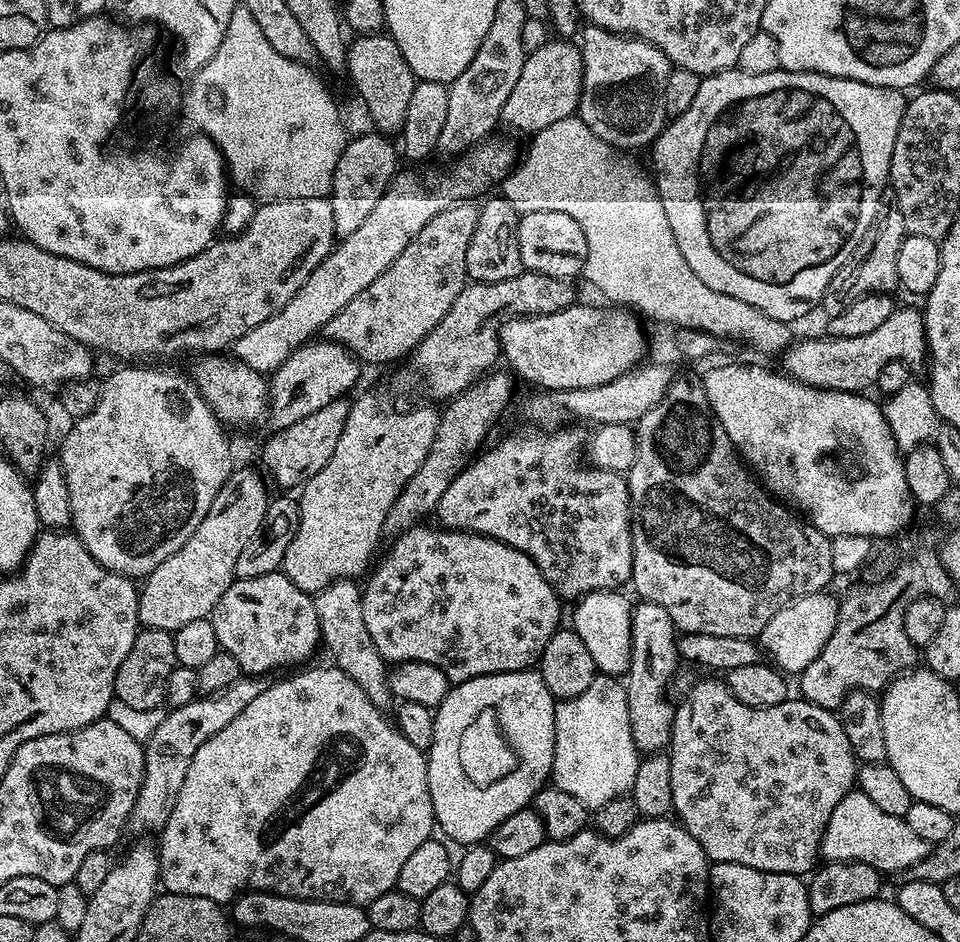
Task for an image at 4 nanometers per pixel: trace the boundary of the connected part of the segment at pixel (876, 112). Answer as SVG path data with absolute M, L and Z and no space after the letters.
M740 71L715 72L713 76L703 77L698 94L694 94L694 102L690 102L681 116L671 117L665 123L655 147L651 149L652 164L656 167L654 183L662 198L666 218L670 218L670 228L674 230L678 248L682 250L686 262L690 262L690 270L694 270L694 274L698 274L698 278L702 278L710 290L738 298L738 302L750 302L750 306L762 310L762 314L775 320L793 322L802 319L811 308L821 307L832 279L856 255L871 233L872 225L878 219L882 197L885 195L883 192L886 192L890 180L888 171L894 154L894 138L898 138L906 96L895 88L879 88L857 80L823 76L821 72Z

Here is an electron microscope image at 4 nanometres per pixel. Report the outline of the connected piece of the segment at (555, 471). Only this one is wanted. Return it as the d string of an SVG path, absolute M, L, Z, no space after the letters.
M565 426L555 430L531 430L532 432L524 432L521 436L508 437L501 444L490 449L489 452L481 451L471 463L461 468L453 481L446 487L445 493L436 504L434 513L435 519L440 519L441 521L437 521L445 529L476 532L479 536L489 536L495 540L501 540L503 544L508 544L511 548L525 552L536 563L538 570L542 570L542 574L550 582L550 586L556 591L556 595L564 602L568 602L568 600L575 602L591 592L610 592L619 589L624 586L620 584L627 585L632 578L634 537L632 535L632 503L628 497L628 481L619 472L607 472L601 468L593 469L585 464L586 436L583 436L579 430L581 431L576 426Z

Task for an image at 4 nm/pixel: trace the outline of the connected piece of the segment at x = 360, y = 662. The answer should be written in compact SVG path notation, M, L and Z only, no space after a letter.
M336 580L315 593L316 613L320 623L320 635L323 647L333 656L335 667L340 668L362 690L374 706L381 710L393 707L394 697L388 685L389 665L378 654L378 646L374 646L374 638L370 638L370 630L366 630L366 621L362 619L361 589L356 580Z

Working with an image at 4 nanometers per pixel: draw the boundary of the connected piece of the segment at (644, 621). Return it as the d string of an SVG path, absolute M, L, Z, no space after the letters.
M645 600L632 609L632 657L626 673L630 730L641 754L660 754L671 745L672 720L676 716L674 704L668 701L667 684L676 667L682 664L678 629L670 614L654 602Z

